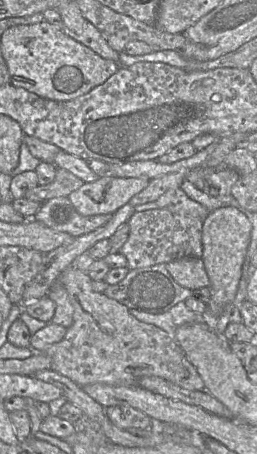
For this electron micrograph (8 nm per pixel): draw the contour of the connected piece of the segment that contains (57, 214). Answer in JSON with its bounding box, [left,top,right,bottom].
[33,197,111,237]

